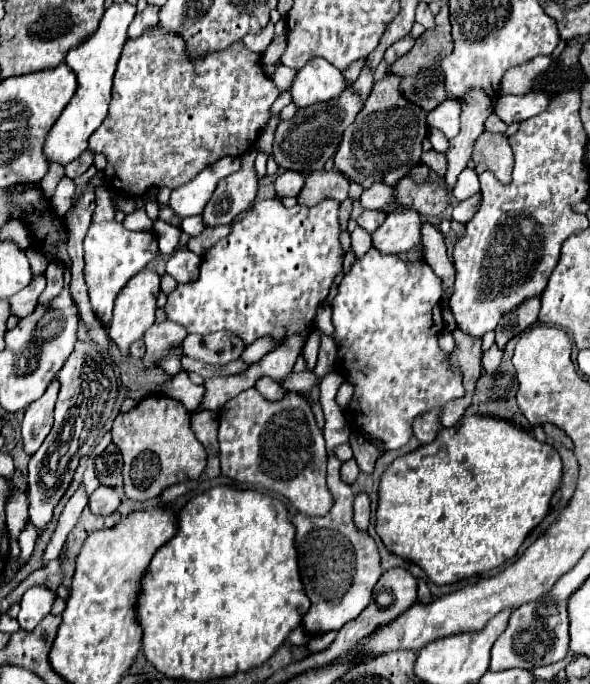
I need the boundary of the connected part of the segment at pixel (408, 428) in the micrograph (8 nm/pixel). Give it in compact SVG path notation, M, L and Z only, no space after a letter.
M370 248L354 262L332 300L334 342L338 346L334 368L354 386L354 398L344 414L354 430L382 442L384 450L402 448L412 438L412 422L416 416L432 408L442 408L446 402L462 398L464 394L460 368L452 366L450 354L438 346L438 336L444 330L440 302L442 280L428 262L408 262L400 256L384 256L376 248Z

